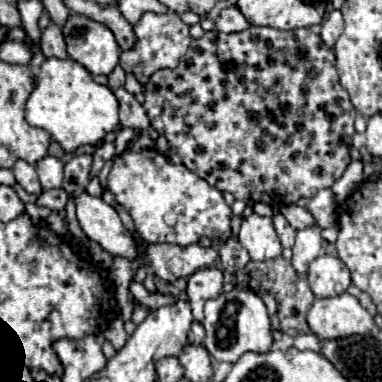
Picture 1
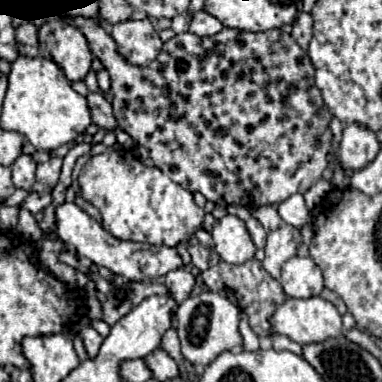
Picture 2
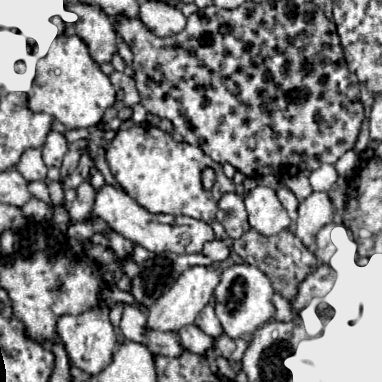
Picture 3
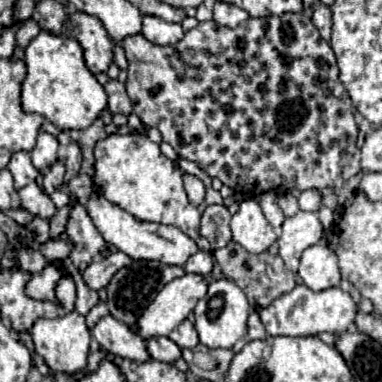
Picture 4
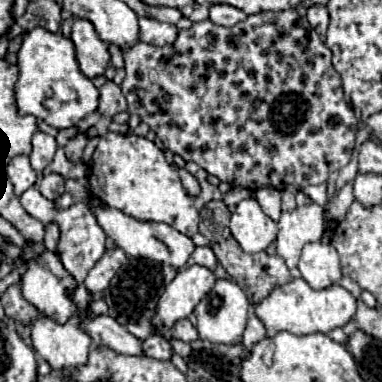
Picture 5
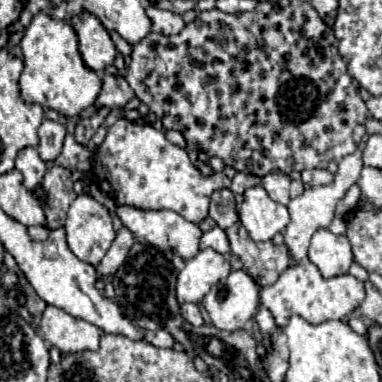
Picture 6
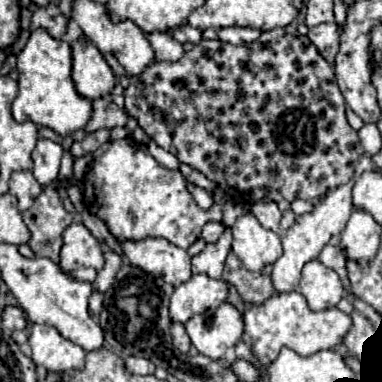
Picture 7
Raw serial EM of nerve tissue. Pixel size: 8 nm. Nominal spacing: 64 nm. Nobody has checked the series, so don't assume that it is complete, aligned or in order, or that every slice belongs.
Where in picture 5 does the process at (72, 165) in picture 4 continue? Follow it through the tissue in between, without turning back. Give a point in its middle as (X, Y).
(75, 148)

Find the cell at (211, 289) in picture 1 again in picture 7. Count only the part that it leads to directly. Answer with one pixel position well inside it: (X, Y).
(210, 262)

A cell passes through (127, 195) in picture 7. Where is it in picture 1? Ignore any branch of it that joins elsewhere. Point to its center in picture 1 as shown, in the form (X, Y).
(170, 204)

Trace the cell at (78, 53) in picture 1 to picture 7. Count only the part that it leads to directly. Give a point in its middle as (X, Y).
(93, 77)

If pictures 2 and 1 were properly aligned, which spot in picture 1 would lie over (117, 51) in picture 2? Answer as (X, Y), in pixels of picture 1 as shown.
(145, 50)

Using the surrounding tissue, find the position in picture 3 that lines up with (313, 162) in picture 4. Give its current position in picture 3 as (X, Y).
(323, 142)

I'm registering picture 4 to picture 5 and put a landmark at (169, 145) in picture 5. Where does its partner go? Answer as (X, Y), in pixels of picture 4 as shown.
(172, 146)

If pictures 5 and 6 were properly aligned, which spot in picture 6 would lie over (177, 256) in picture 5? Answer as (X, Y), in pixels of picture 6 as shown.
(186, 244)

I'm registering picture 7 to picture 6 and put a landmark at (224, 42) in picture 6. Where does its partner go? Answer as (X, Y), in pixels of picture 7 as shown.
(220, 70)

